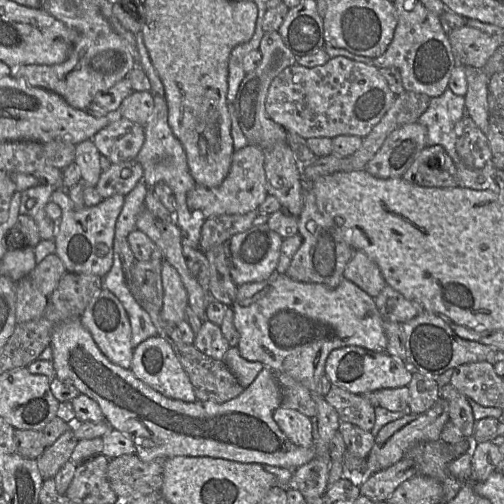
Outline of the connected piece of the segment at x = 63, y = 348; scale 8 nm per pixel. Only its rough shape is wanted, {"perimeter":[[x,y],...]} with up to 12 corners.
{"perimeter":[[80,319],[53,330],[56,377],[95,400],[142,461],[296,469],[316,455],[275,422],[264,367],[217,403],[164,396]]}

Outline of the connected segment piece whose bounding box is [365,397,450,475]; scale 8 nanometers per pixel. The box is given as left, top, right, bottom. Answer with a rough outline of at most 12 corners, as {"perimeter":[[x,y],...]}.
{"perimeter":[[439,397],[421,414],[384,425],[365,475],[394,465],[419,443],[439,441],[449,420]]}

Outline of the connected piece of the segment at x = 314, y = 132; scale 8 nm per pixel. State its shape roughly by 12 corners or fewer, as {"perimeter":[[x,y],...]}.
{"perimeter":[[376,66],[286,67],[265,106],[305,139],[364,138],[395,98]]}

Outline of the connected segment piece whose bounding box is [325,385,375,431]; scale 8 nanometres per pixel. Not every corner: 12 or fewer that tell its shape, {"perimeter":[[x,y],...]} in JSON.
{"perimeter":[[332,385],[325,400],[341,422],[371,431],[375,407],[360,394]]}

